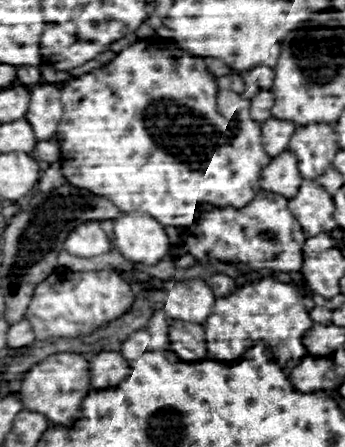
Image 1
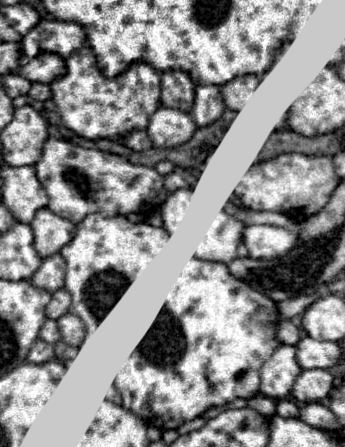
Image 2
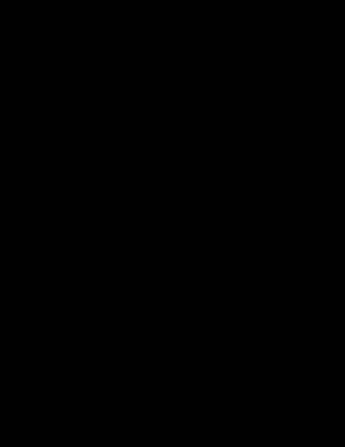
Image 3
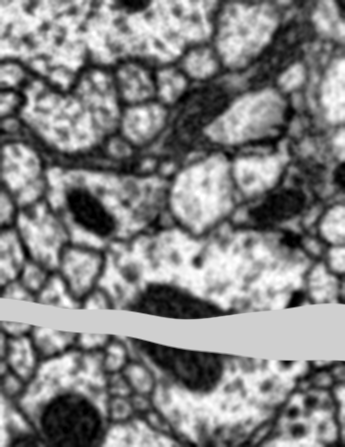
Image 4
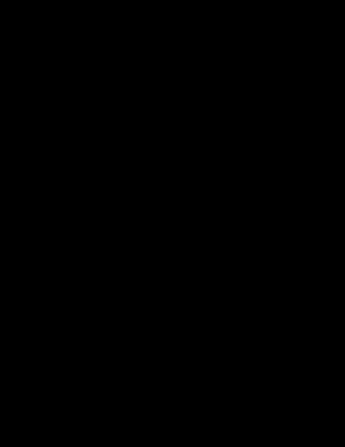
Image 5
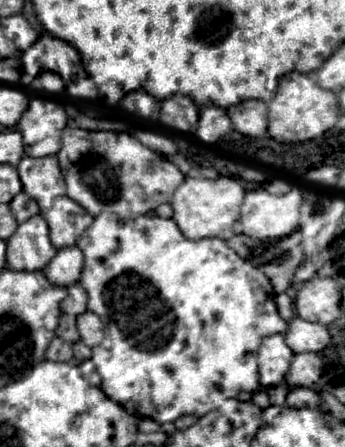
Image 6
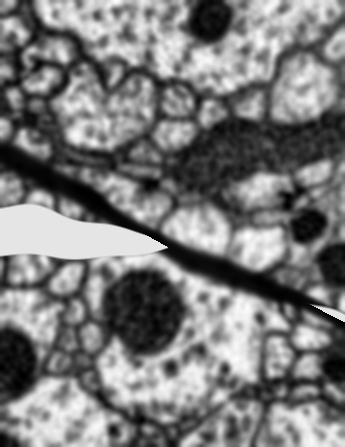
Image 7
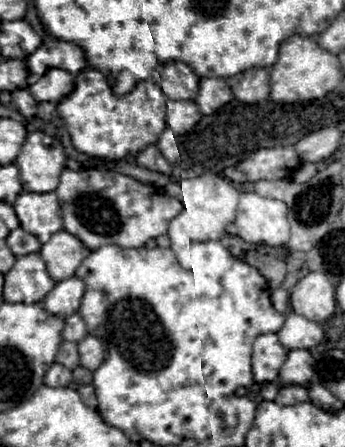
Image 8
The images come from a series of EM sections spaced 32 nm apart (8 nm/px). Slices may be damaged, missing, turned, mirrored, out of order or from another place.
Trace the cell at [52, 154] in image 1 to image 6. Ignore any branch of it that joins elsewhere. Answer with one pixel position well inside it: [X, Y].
[285, 304]

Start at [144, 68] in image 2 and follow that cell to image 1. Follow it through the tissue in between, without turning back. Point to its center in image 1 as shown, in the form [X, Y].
[263, 310]

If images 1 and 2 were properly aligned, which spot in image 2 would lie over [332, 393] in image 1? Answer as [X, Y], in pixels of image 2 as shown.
[47, 16]

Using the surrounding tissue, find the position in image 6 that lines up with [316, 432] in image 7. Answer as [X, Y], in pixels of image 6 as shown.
[311, 439]

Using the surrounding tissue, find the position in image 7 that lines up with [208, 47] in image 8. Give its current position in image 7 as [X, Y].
[205, 68]

